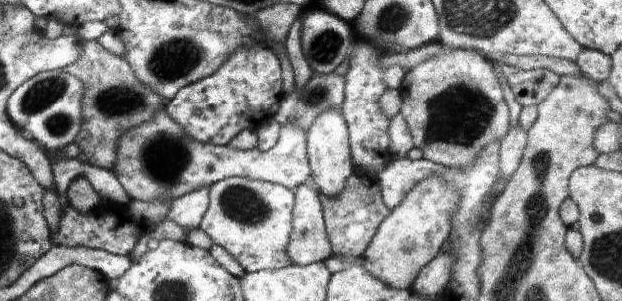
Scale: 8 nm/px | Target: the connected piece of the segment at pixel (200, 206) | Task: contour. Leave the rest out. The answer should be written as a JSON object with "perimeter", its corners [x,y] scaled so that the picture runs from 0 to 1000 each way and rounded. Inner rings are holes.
{"perimeter":[[[331,615],[280,661],[278,691],[267,728],[283,738],[297,771],[320,757],[334,691],[334,641],[339,615]]]}

